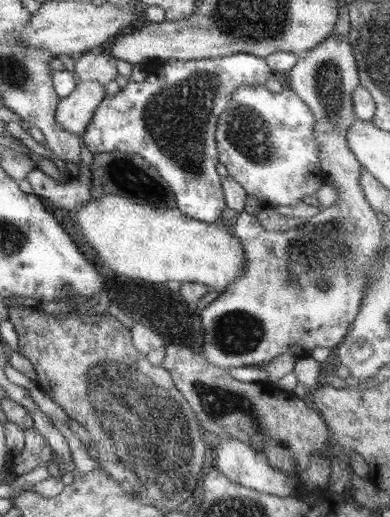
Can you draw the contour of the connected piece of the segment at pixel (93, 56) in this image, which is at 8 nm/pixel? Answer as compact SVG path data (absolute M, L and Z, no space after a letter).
M90 51L76 57L75 73L78 80L107 84L118 77L115 60L105 51Z

